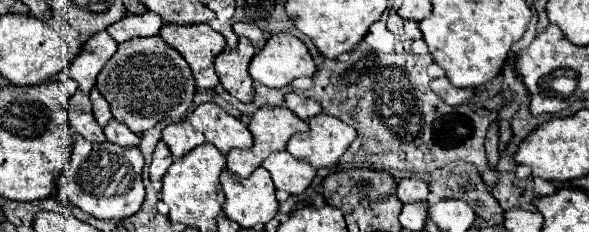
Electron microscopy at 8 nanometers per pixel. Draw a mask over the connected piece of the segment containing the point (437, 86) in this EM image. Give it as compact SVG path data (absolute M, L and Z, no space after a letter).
M437 78L437 80L431 80L431 90L447 104L463 104L467 102L475 90L467 90L467 88L455 88L453 84L447 82L447 78Z

